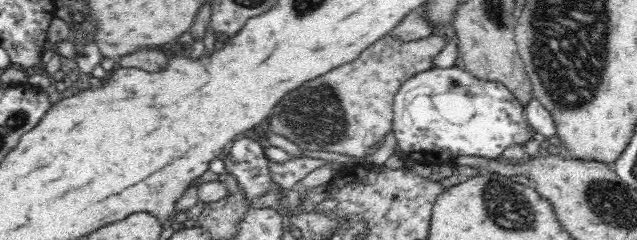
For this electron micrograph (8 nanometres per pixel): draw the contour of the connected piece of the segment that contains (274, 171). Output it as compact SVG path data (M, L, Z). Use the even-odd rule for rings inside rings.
M294 157L283 164L271 160L267 162L271 179L284 190L293 188L293 185L299 184L309 172L324 165L330 166L324 159L310 157Z

